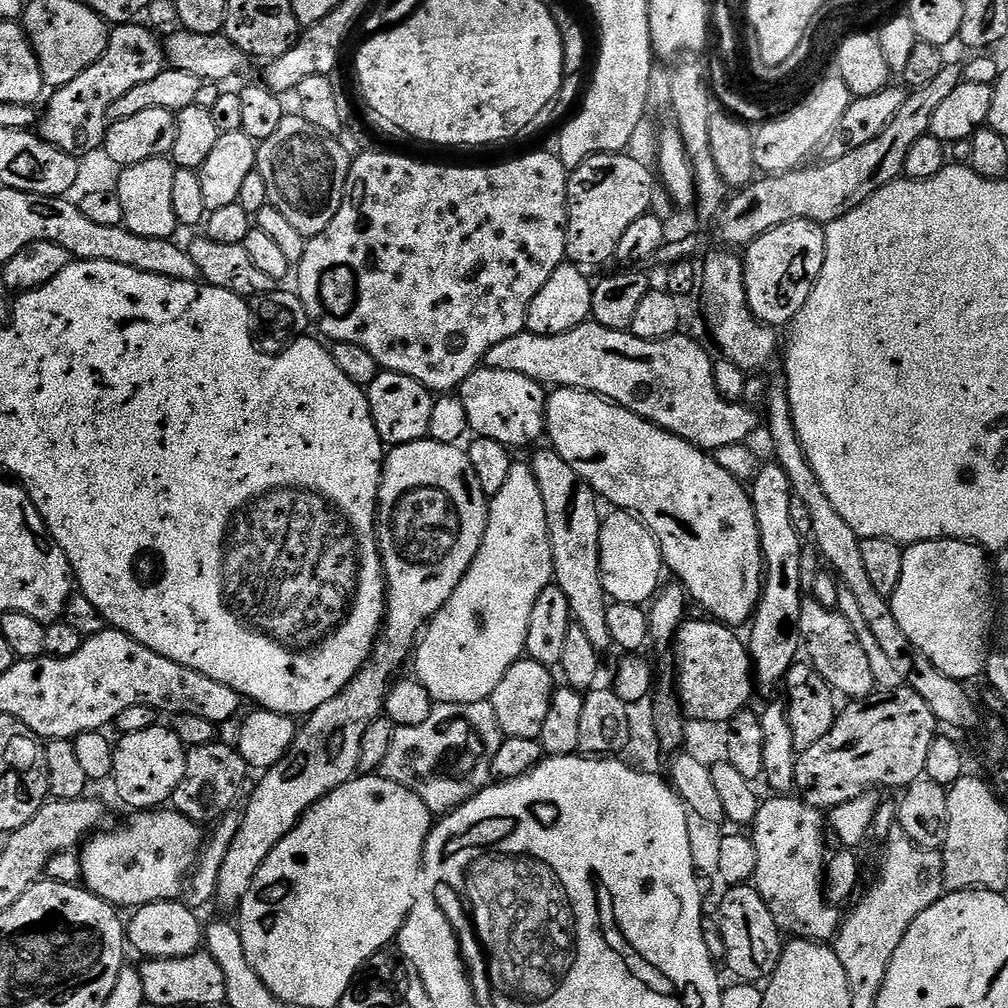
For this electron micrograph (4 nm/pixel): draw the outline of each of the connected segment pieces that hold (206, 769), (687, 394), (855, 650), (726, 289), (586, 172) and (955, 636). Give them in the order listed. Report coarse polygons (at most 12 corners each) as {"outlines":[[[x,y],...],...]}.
{"outlines":[[[231,743],[188,749],[170,801],[201,826],[237,807],[250,775]],[[585,322],[490,346],[483,367],[577,388],[693,444],[745,443],[757,409],[685,334]],[[805,598],[798,630],[807,663],[833,692],[877,691],[870,658],[839,610]],[[718,248],[700,268],[723,359],[765,371],[777,331],[747,302],[743,259]],[[602,153],[570,172],[566,260],[613,263],[649,215],[651,167]],[[968,540],[905,549],[890,603],[940,673],[986,668],[992,564]]]}

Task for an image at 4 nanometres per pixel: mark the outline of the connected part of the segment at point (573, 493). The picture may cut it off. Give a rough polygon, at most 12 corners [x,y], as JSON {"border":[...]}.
{"border":[[557,452],[530,460],[555,587],[613,651],[596,491]]}

